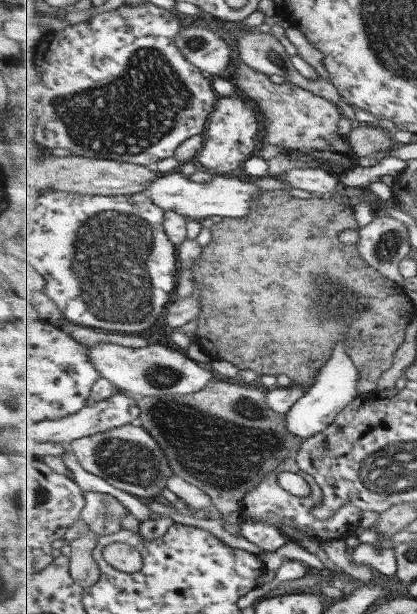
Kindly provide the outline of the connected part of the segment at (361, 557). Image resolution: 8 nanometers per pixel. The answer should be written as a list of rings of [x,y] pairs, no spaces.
[[[386,542],[375,544],[360,544],[352,553],[352,559],[357,563],[372,566],[379,573],[394,575],[397,573],[398,560],[394,547]]]

